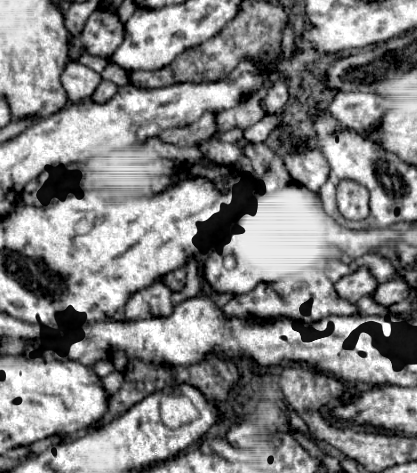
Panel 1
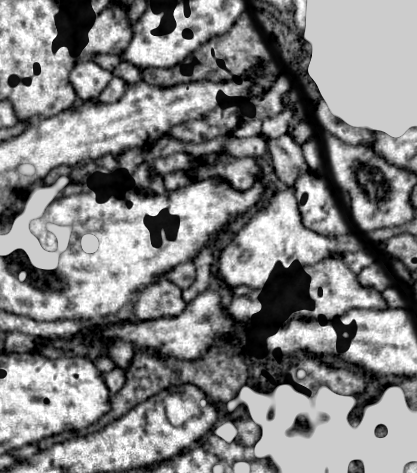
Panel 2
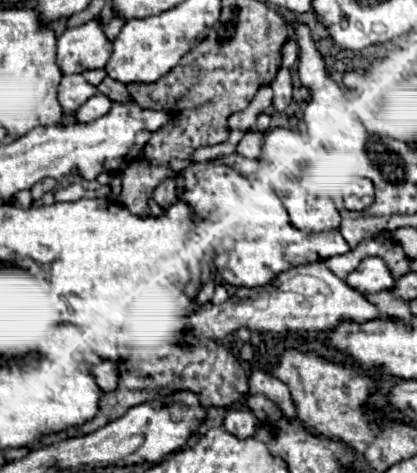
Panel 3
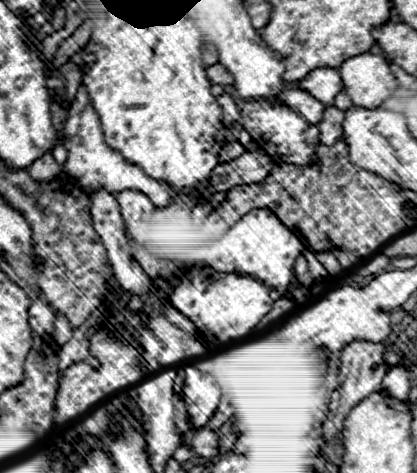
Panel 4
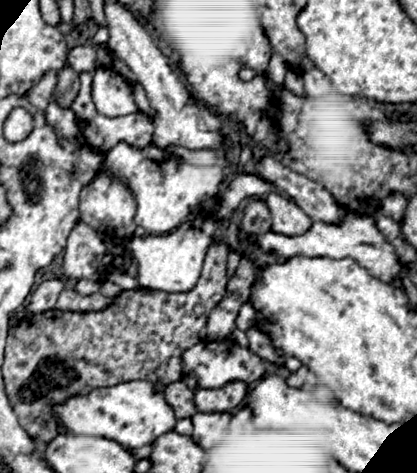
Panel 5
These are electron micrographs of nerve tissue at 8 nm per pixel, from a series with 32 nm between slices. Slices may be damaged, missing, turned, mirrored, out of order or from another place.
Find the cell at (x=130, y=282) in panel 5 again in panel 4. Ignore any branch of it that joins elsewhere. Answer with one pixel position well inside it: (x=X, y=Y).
(x=319, y=273)

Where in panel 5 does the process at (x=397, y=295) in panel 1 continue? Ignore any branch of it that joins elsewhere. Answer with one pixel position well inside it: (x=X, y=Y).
(x=84, y=57)

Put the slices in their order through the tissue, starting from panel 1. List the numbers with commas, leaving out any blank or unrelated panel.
1, 2, 3, 4, 5

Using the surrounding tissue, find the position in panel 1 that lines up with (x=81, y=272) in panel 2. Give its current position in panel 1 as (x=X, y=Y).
(x=75, y=275)

